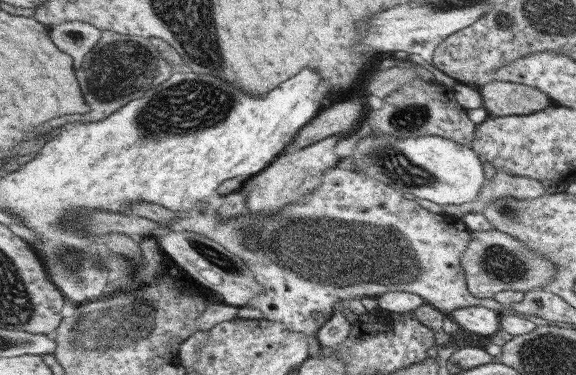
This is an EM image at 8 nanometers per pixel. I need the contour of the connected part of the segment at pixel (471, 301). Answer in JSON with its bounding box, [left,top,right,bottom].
[178,168,506,358]

